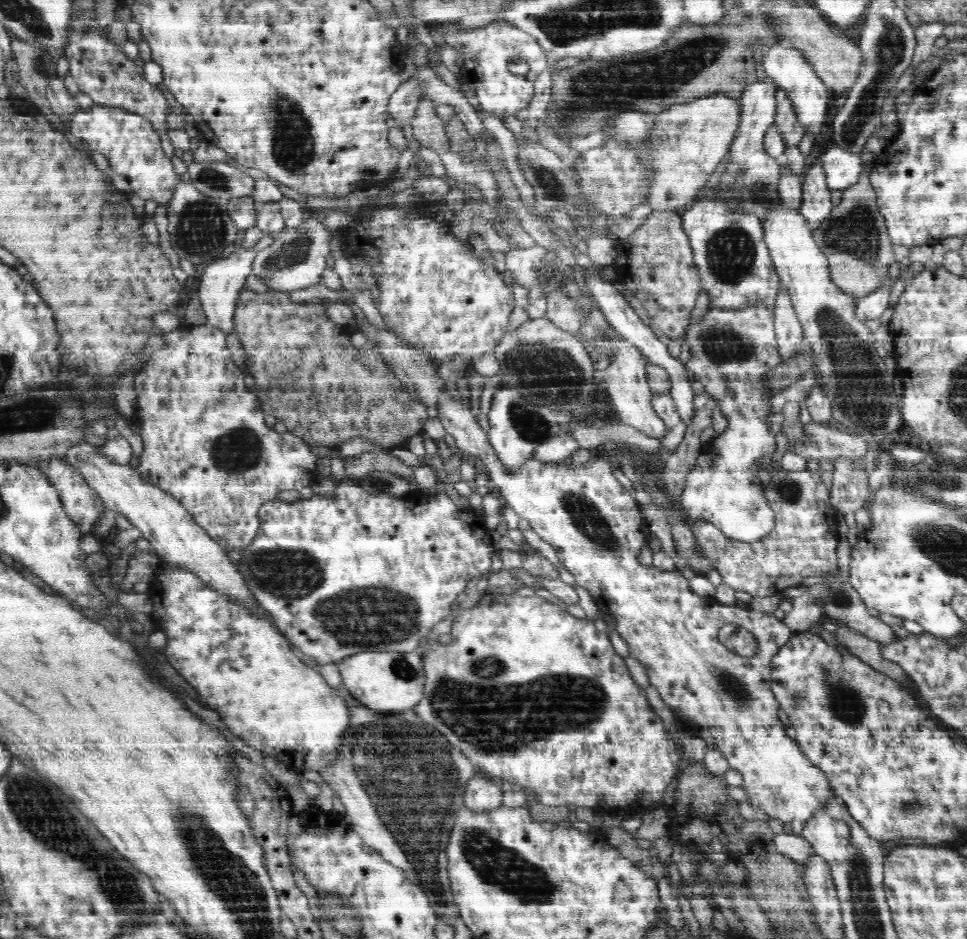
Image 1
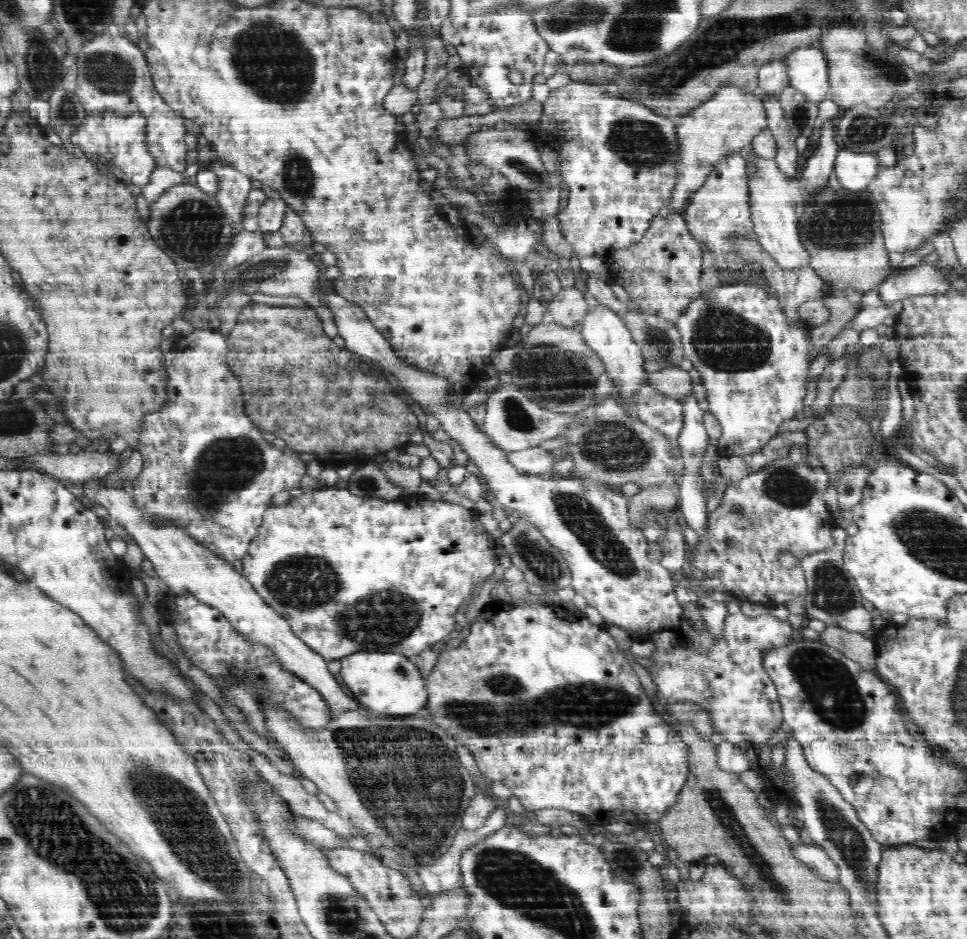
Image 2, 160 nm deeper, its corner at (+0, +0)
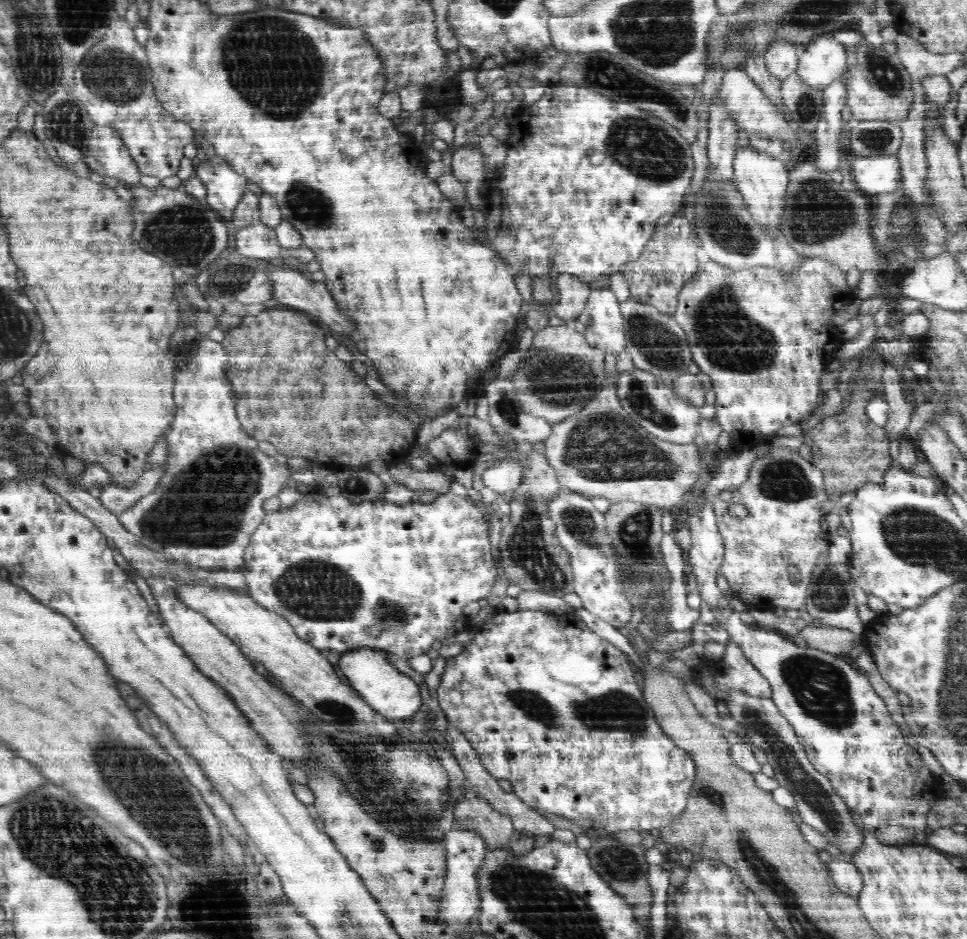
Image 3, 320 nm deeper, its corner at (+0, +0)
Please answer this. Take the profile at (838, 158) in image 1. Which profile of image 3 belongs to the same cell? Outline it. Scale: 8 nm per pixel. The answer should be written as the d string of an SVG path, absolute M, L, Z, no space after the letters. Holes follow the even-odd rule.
M897 155L852 156L851 175L859 192L872 197L900 190L900 163Z

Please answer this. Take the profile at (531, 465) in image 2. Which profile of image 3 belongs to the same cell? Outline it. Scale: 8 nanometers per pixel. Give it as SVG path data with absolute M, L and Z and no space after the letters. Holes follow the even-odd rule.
M497 460L493 467L488 467L482 474L482 482L490 491L500 496L516 490L524 478L525 466L515 460Z

